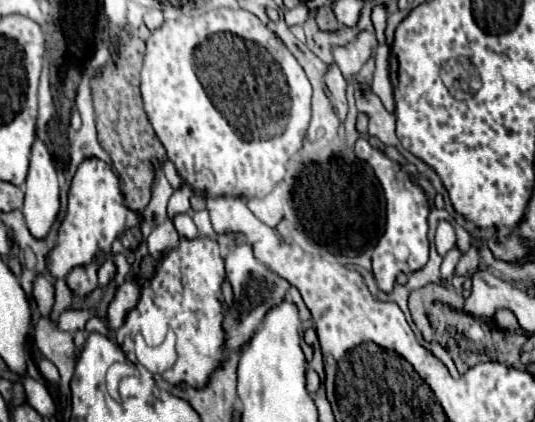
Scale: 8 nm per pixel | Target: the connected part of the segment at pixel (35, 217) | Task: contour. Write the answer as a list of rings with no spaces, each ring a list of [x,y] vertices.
[[[35,140],[31,148],[31,164],[25,182],[25,204],[21,212],[29,232],[37,240],[43,240],[51,230],[53,222],[57,220],[59,206],[59,184],[51,154],[41,140]]]

